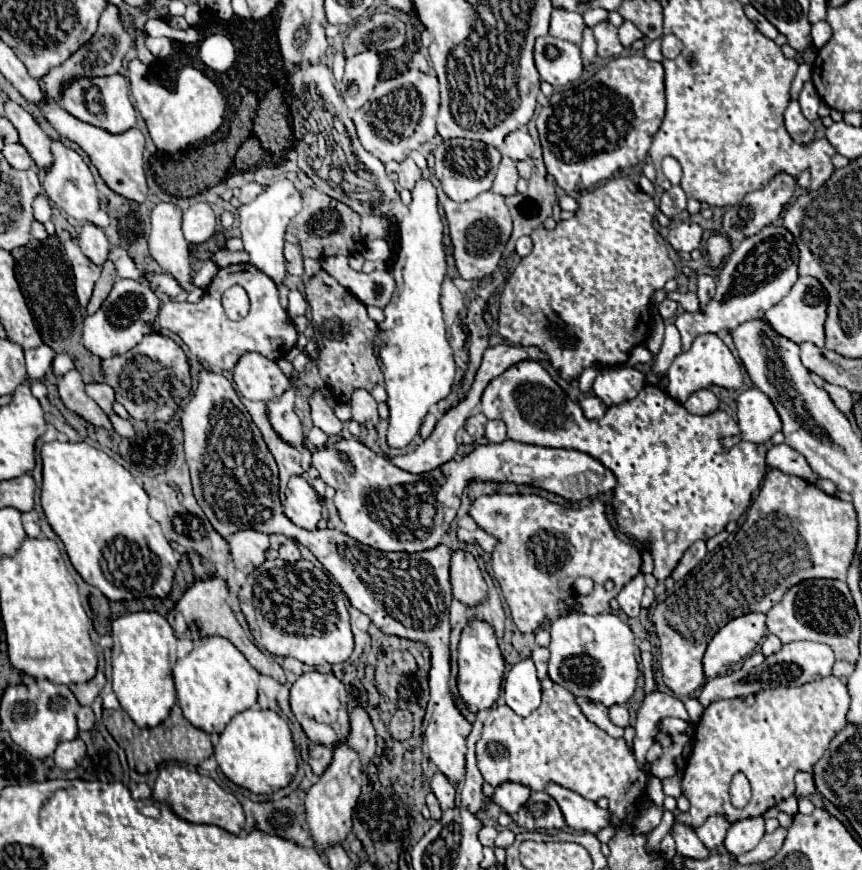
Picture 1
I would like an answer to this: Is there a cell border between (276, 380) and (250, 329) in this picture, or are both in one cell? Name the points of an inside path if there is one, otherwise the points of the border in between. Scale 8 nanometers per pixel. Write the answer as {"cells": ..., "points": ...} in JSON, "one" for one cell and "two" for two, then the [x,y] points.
{"cells":"two","points":[[237,364],[239,364],[242,356],[254,352],[261,354],[264,358],[268,358],[268,360],[278,361]]}

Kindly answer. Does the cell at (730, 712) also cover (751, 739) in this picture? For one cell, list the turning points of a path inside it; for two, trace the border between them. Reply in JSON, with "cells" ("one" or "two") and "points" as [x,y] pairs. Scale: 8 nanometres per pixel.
{"cells":"one","points":[[735,728]]}

